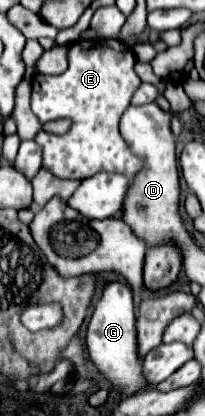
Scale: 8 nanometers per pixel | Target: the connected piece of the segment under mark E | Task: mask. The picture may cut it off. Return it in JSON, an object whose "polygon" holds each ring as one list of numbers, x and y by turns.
{"polygon":[[94,38,78,40,68,46,68,68,56,76,36,74,32,80,32,112,44,124,56,116,72,118,72,128,64,136,38,132,34,142,42,148,42,168,58,178,84,180,98,172,118,172,132,176,142,168,142,162,124,144,118,122,130,106,140,78,134,72,134,52,120,40]]}

